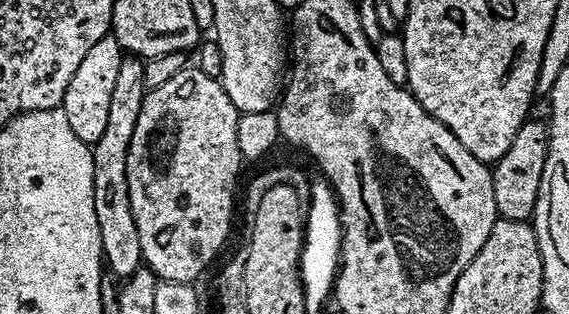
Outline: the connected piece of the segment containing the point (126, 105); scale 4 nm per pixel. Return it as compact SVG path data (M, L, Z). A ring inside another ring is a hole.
M136 56L121 57L114 96L110 96L110 116L106 116L106 129L92 146L94 213L98 216L98 236L102 236L103 261L107 269L120 280L129 278L142 266L138 224L134 224L134 212L130 208L126 160L130 152L130 140L134 140L134 124L138 124L138 112L142 112L145 93L144 62Z

